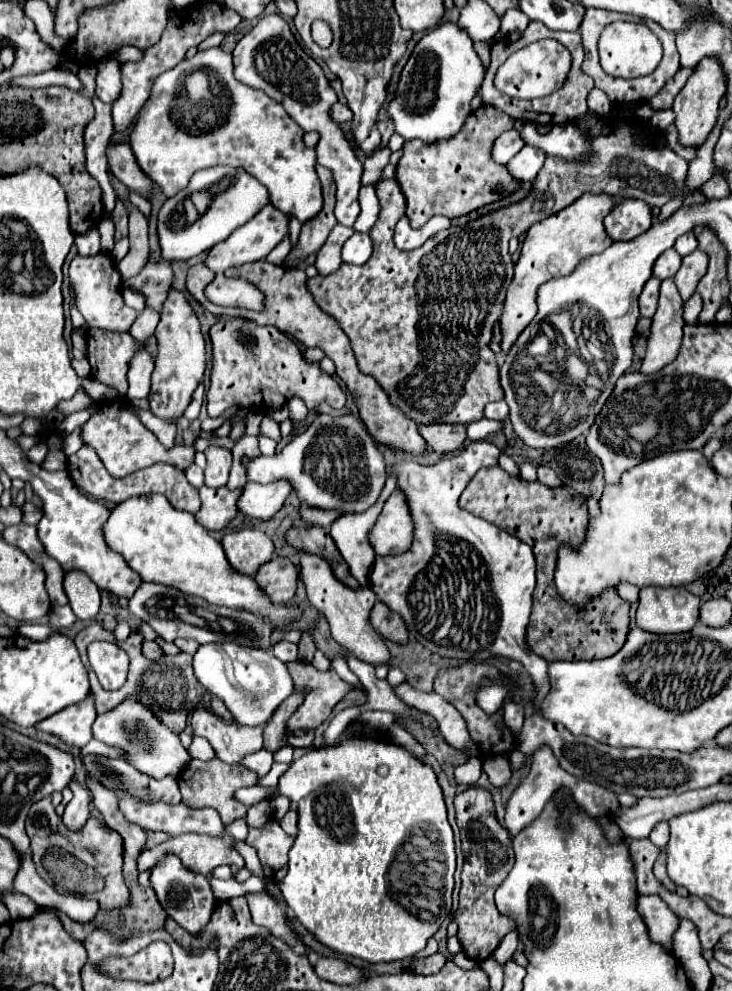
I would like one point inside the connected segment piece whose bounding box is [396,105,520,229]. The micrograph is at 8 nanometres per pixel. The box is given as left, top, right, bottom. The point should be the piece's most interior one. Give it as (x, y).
(452, 178)

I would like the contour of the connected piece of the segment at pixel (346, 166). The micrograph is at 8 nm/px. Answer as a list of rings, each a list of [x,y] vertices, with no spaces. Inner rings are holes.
[[[320,139],[316,145],[318,163],[332,169],[336,181],[336,219],[340,225],[352,227],[358,213],[358,189],[362,177],[362,163],[356,157],[356,149],[346,139]]]

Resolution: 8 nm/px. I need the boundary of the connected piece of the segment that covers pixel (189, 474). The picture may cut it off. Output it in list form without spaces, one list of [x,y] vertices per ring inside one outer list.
[[[190,465],[190,467],[186,469],[186,479],[188,479],[188,483],[190,483],[194,489],[200,489],[200,485],[204,485],[204,473],[202,473],[202,469],[196,467],[196,465]]]

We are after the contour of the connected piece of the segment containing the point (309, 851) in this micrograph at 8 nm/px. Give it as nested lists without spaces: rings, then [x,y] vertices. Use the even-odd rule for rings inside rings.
[[[352,737],[338,747],[326,747],[318,751],[308,751],[298,761],[290,765],[290,769],[278,779],[278,795],[286,795],[290,801],[298,803],[298,835],[288,853],[288,875],[278,883],[284,901],[296,919],[326,947],[346,953],[368,963],[380,961],[402,961],[412,959],[418,951],[426,947],[426,941],[438,931],[442,921],[450,915],[452,909],[452,889],[454,889],[454,869],[456,869],[456,853],[454,853],[454,837],[452,827],[446,819],[446,805],[442,797],[442,789],[436,781],[432,767],[414,759],[406,749],[376,739]]]

